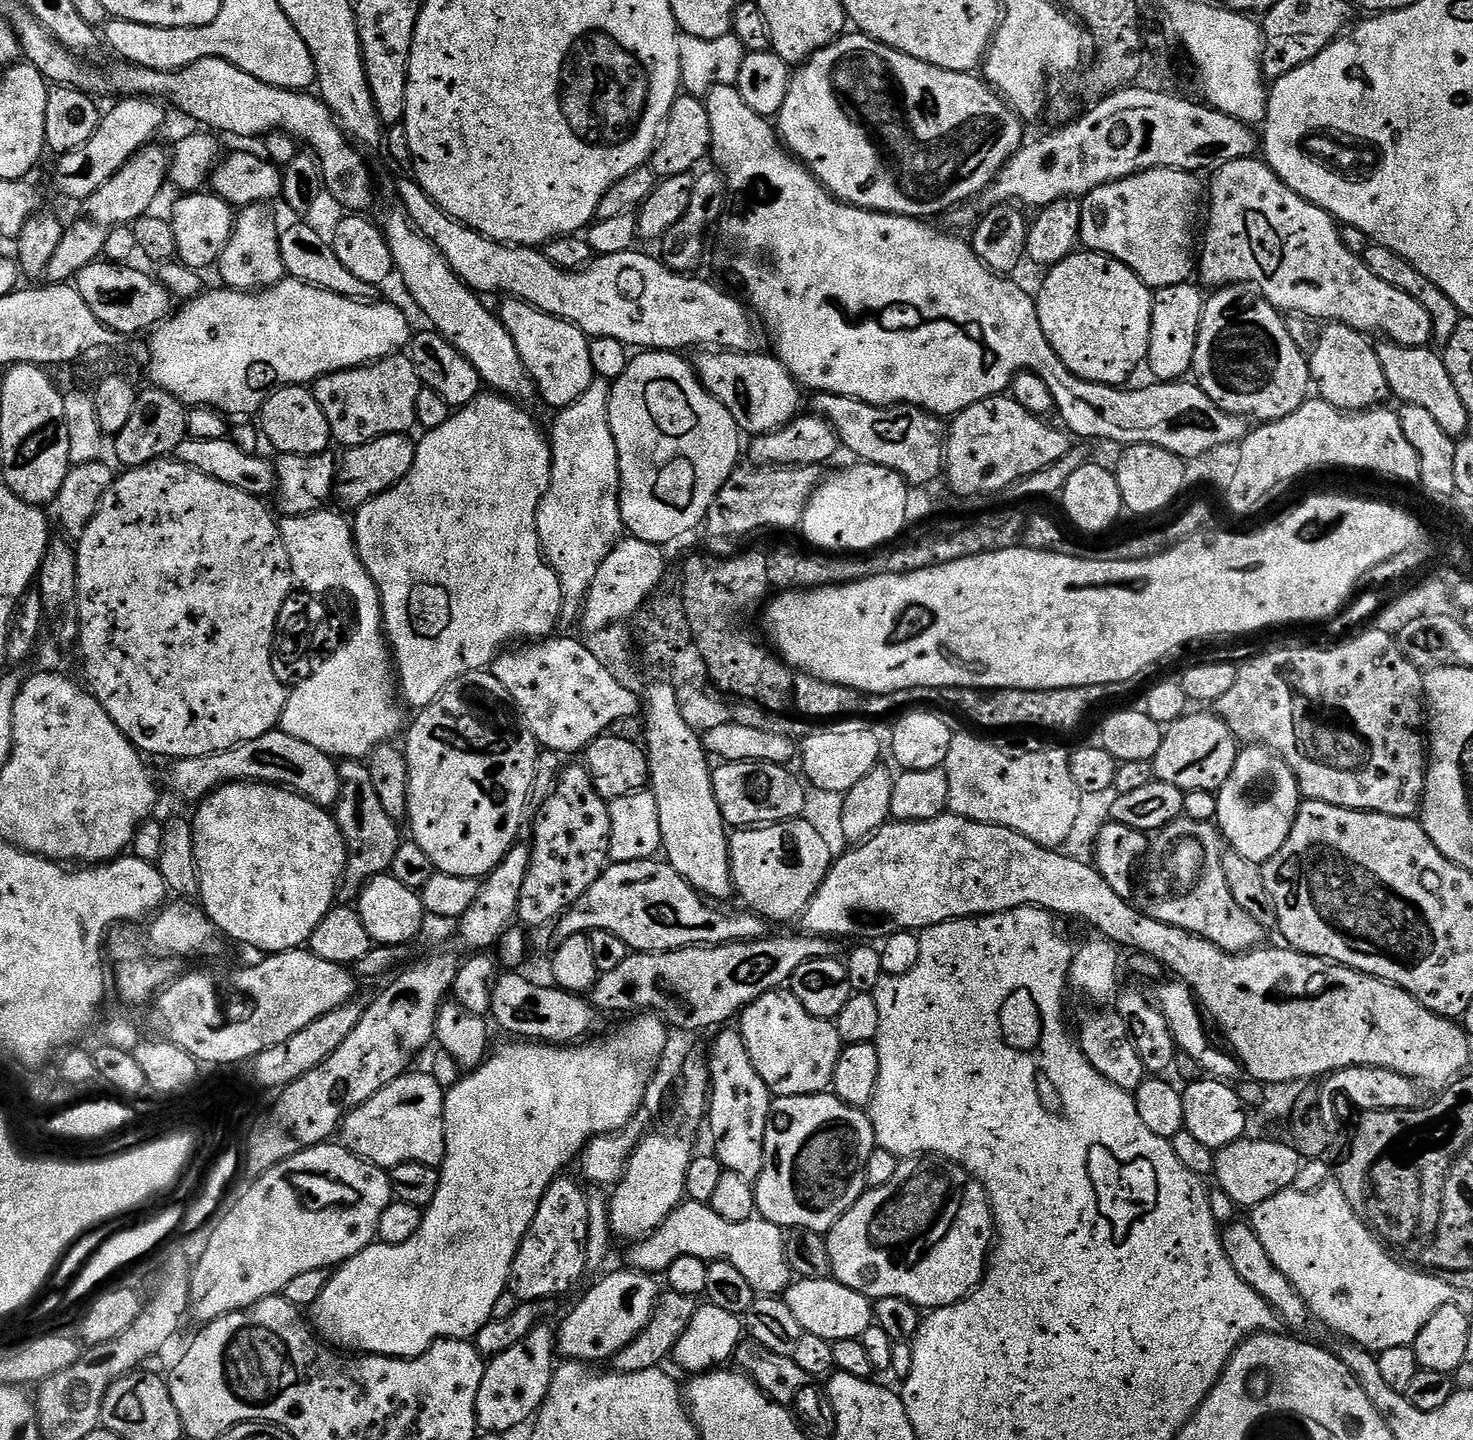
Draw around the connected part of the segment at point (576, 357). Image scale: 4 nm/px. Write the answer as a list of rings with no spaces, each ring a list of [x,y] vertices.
[[[508,298],[503,302],[505,304],[498,308],[498,315],[510,338],[514,338],[514,346],[518,346],[518,354],[535,391],[540,391],[541,398],[552,407],[552,410],[565,408],[578,398],[582,398],[583,391],[586,390],[586,386],[590,386],[594,378],[590,362],[589,337],[575,324],[546,314],[524,300]]]

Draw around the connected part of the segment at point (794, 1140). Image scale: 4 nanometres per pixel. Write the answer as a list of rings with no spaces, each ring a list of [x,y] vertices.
[[[817,1094],[814,1096],[777,1096],[775,1099],[773,1099],[772,1102],[772,1111],[768,1113],[768,1125],[766,1126],[766,1138],[764,1139],[764,1161],[762,1162],[762,1174],[758,1179],[754,1181],[754,1187],[756,1190],[756,1210],[757,1213],[763,1219],[769,1220],[770,1222],[774,1222],[779,1228],[785,1229],[785,1230],[795,1230],[798,1228],[805,1228],[806,1230],[810,1230],[811,1232],[818,1232],[821,1234],[827,1234],[831,1232],[832,1227],[837,1224],[837,1222],[842,1219],[848,1213],[849,1210],[852,1209],[854,1206],[854,1202],[858,1202],[858,1198],[860,1196],[863,1196],[866,1189],[868,1188],[868,1183],[866,1182],[866,1162],[868,1159],[870,1159],[870,1154],[875,1150],[877,1147],[876,1142],[876,1135],[874,1134],[874,1126],[872,1125],[872,1118],[871,1115],[865,1109],[862,1108],[851,1108],[849,1104],[846,1102],[842,1102],[839,1100],[839,1098],[836,1097],[834,1094]]]

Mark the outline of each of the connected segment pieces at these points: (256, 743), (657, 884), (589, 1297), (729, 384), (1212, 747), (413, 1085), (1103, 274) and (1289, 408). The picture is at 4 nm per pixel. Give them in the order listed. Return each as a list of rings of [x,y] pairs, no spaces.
[[[279,730],[262,734],[262,738],[254,738],[225,752],[178,760],[171,766],[173,768],[168,772],[168,780],[173,790],[182,799],[193,802],[204,800],[211,792],[217,792],[223,784],[241,782],[291,788],[325,810],[335,809],[340,797],[340,770],[337,761],[322,750],[301,742],[299,738],[290,738],[290,734]]]
[[[653,858],[642,861],[622,862],[621,864],[609,863],[604,873],[598,878],[598,882],[594,882],[594,886],[590,886],[590,890],[586,890],[586,894],[582,894],[582,898],[578,898],[578,902],[574,902],[574,906],[568,909],[558,921],[558,934],[560,940],[570,938],[574,934],[591,934],[598,930],[610,930],[610,934],[618,934],[618,938],[622,938],[622,942],[626,942],[626,946],[632,952],[673,952],[679,948],[699,948],[701,946],[711,946],[714,944],[734,944],[741,940],[763,940],[769,935],[769,921],[753,914],[751,911],[744,912],[719,912],[715,903],[709,902],[700,893],[695,892],[693,888],[685,882],[682,874],[678,874],[678,870],[674,870],[672,865],[660,858]]]
[[[623,1270],[624,1272],[612,1272],[609,1276],[604,1276],[580,1301],[576,1304],[576,1309],[561,1322],[560,1328],[555,1329],[556,1346],[559,1355],[572,1362],[592,1362],[588,1360],[611,1361],[613,1356],[617,1356],[652,1320],[652,1315],[656,1312],[656,1305],[660,1299],[662,1291],[661,1285],[655,1284],[651,1275],[637,1272],[635,1270]]]
[[[704,350],[700,354],[694,360],[697,378],[710,395],[718,398],[718,402],[722,402],[726,410],[730,410],[730,418],[734,418],[741,433],[754,437],[761,436],[764,432],[774,432],[777,428],[785,428],[801,411],[801,385],[793,380],[775,355],[760,356],[759,351],[727,350]]]
[[[1192,710],[1164,728],[1162,746],[1158,746],[1158,754],[1151,760],[1152,770],[1155,779],[1170,786],[1178,786],[1178,790],[1185,794],[1215,794],[1220,791],[1226,778],[1230,778],[1230,770],[1234,770],[1237,755],[1238,741],[1230,726],[1226,726],[1226,722],[1222,722],[1211,711]]]
[[[427,1071],[405,1072],[345,1115],[342,1121],[344,1147],[385,1170],[406,1162],[422,1162],[439,1169],[444,1163],[445,1091]]]
[[[1087,250],[1073,251],[1062,262],[1047,269],[1040,296],[1035,297],[1038,322],[1042,322],[1042,334],[1050,342],[1054,354],[1078,378],[1095,384],[1120,386],[1136,367],[1148,358],[1150,318],[1152,317],[1152,292],[1122,262],[1112,256]]]
[[[1230,284],[1215,289],[1204,301],[1198,342],[1194,350],[1191,375],[1194,382],[1223,412],[1251,418],[1256,422],[1281,420],[1304,405],[1310,396],[1312,375],[1306,352],[1296,345],[1283,315],[1265,296],[1247,284]]]

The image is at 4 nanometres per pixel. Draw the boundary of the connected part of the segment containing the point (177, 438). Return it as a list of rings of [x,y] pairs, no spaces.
[[[152,386],[149,389],[149,392],[141,391],[137,395],[134,414],[130,414],[126,426],[122,426],[122,430],[114,437],[116,460],[124,464],[120,466],[125,469],[141,468],[143,464],[171,457],[188,435],[185,404],[160,388]]]

